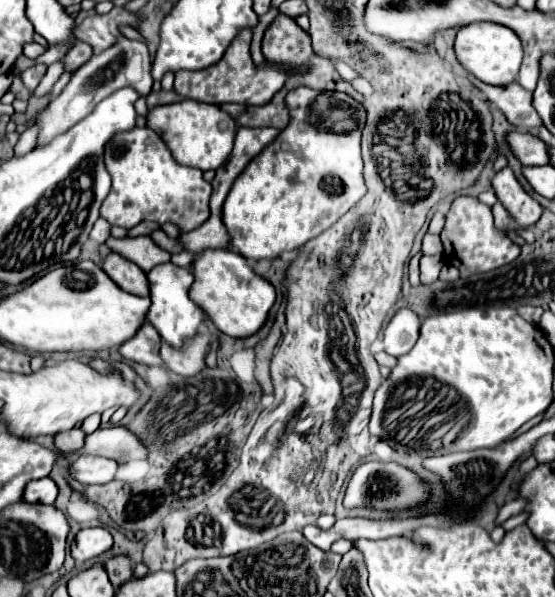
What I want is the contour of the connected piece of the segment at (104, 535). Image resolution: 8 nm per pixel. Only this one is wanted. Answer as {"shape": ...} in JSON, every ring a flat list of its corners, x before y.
{"shape":[[103,527,81,529,75,535,75,541,71,545,71,555,73,555,75,563,83,563,83,561,89,561,89,559,105,553,107,549,111,549,111,545,113,545,113,537,107,529,103,529]]}

